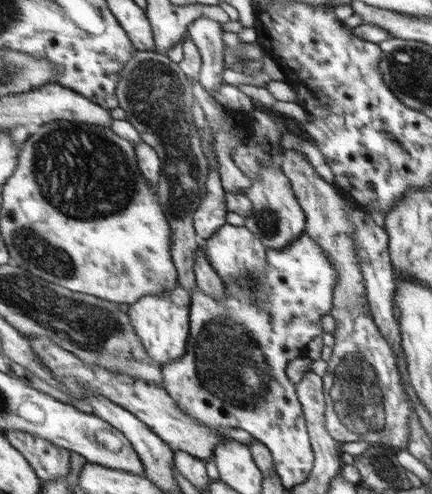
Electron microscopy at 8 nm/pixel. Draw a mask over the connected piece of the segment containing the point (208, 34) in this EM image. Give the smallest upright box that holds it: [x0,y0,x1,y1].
[188,16,226,95]

